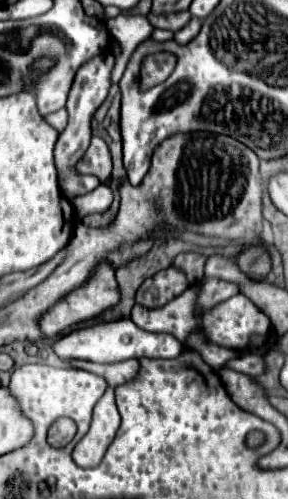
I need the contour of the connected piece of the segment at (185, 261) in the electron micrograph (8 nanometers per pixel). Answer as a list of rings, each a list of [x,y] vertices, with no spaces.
[[[191,251],[189,253],[179,253],[173,259],[173,267],[181,269],[187,275],[187,279],[191,283],[195,283],[195,281],[203,279],[203,275],[205,275],[205,257],[199,255],[199,253],[191,253]]]

